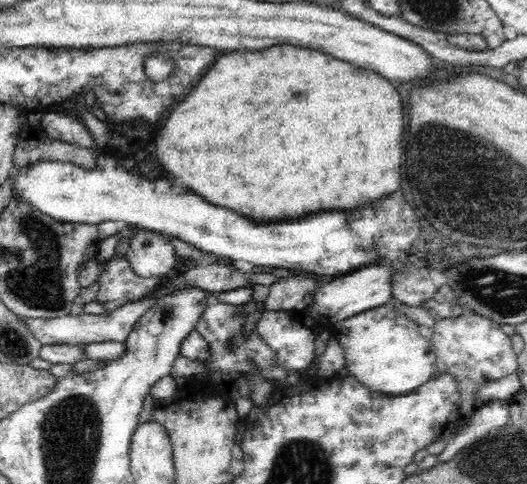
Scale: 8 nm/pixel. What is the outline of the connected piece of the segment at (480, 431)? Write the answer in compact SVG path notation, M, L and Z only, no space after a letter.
M496 400L478 408L470 418L466 419L465 427L446 440L444 450L438 455L438 462L445 463L452 460L464 447L483 439L492 429L506 425L510 416L510 405L509 401Z

